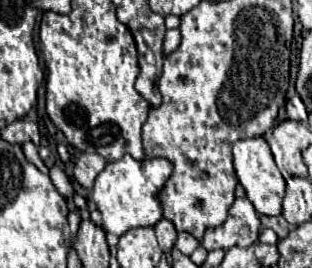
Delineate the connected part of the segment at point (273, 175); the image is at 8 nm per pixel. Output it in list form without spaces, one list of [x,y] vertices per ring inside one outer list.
[[[262,137],[240,139],[240,141],[234,143],[232,153],[234,153],[234,167],[236,167],[238,181],[244,187],[246,197],[250,199],[254,209],[260,215],[280,215],[286,183],[284,183],[284,177],[280,175],[276,163],[274,163],[274,157],[272,157],[272,151],[270,151],[268,143]]]

